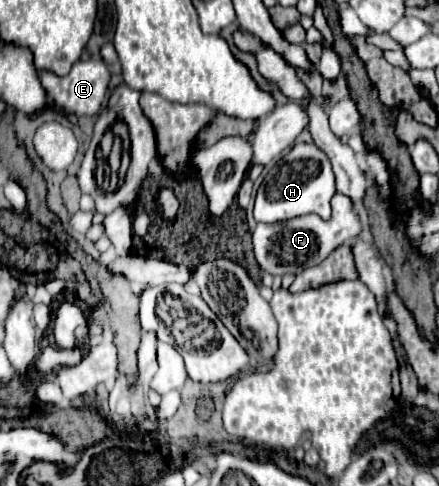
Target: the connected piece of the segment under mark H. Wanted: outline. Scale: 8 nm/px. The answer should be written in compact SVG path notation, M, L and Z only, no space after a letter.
M296 143L264 177L256 193L254 219L260 223L278 223L306 213L330 217L330 199L336 193L334 173L326 153L314 143Z

